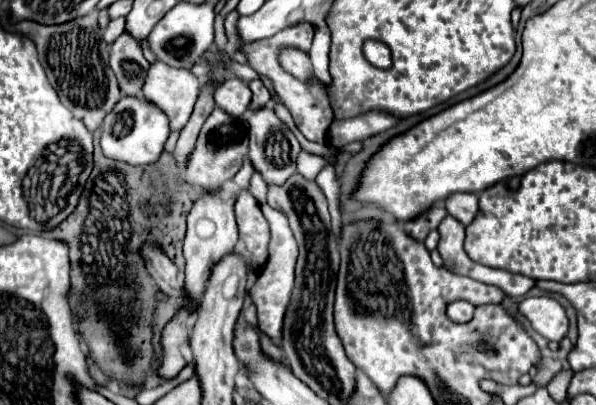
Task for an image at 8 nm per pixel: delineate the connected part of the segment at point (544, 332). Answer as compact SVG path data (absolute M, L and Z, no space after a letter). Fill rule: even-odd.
M547 296L525 298L519 304L519 310L529 318L531 326L547 340L559 342L569 332L569 318L565 314L565 308L553 298Z

